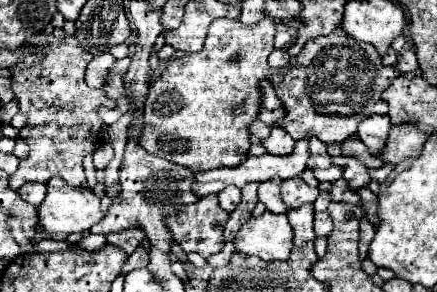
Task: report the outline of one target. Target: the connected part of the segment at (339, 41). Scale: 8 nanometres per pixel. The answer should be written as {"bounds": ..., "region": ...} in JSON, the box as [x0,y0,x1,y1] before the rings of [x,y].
{"bounds":[269,28,397,144],"region":[[[335,28],[329,36],[311,38],[303,46],[301,54],[297,54],[295,66],[287,74],[269,78],[287,110],[287,116],[277,124],[295,140],[313,134],[325,144],[343,142],[357,132],[363,118],[371,114],[387,114],[387,104],[381,100],[381,92],[397,76],[397,68],[383,66],[381,56],[373,46],[355,42],[349,34],[345,34],[345,30]]]}

